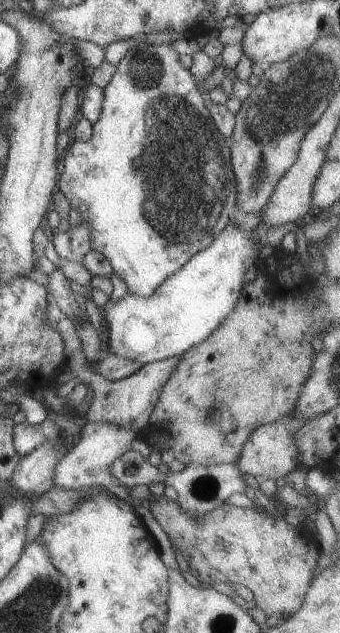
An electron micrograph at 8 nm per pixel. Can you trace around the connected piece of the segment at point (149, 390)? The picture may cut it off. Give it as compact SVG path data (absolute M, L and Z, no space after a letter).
M55 301L49 302L46 307L46 326L59 330L61 337L65 339L64 348L67 355L69 355L69 359L65 359L67 365L70 365L73 373L79 377L81 382L85 382L93 388L93 397L89 410L78 419L81 421L107 422L120 426L131 426L137 431L148 423L148 419L159 401L162 387L169 381L170 375L174 373L177 364L182 360L180 355L146 363L138 370L135 370L135 373L129 374L129 377L108 380L93 371L84 349L81 349L81 345L79 345L80 335L77 333L73 319L68 313L62 312Z

